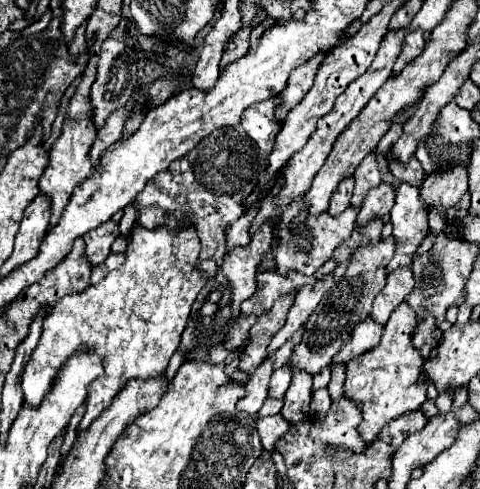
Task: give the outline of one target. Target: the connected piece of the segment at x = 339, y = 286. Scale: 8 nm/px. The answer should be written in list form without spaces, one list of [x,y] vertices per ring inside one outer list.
[[[389,237],[387,241],[379,241],[377,247],[363,247],[363,251],[355,251],[351,255],[351,263],[341,281],[335,283],[335,287],[331,287],[327,295],[323,295],[323,299],[307,319],[301,343],[293,347],[289,367],[301,369],[309,375],[317,375],[323,367],[331,363],[331,359],[339,353],[339,349],[351,341],[355,325],[369,317],[371,303],[385,285],[387,277],[385,267],[391,261],[393,251],[395,251],[395,241]]]

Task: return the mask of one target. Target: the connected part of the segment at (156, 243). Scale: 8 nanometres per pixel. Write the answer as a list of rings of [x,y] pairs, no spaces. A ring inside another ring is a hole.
[[[135,227],[127,239],[125,263],[83,293],[59,299],[55,311],[45,317],[43,333],[23,373],[23,405],[39,407],[65,361],[81,347],[101,359],[105,373],[87,387],[85,415],[77,425],[77,435],[89,429],[131,379],[163,375],[175,347],[179,347],[191,305],[209,279],[207,273],[197,269],[197,255],[199,239],[191,227],[181,231]]]

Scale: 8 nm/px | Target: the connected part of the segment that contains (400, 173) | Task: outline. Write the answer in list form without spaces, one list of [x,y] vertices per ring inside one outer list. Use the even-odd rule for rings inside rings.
[[[389,151],[387,161],[389,161],[389,169],[391,169],[395,179],[405,181],[413,187],[421,187],[425,173],[423,173],[423,167],[417,163],[417,159],[411,159],[411,163],[405,163],[405,165],[403,163],[391,163],[391,151]]]

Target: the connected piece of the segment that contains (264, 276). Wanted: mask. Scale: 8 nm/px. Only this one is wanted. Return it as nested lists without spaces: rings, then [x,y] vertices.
[[[261,271],[257,273],[257,291],[251,299],[241,303],[241,315],[267,315],[273,307],[273,303],[279,297],[285,297],[297,289],[301,289],[307,283],[315,283],[315,277],[299,275],[295,271],[289,271],[285,277],[281,277],[277,271]]]

